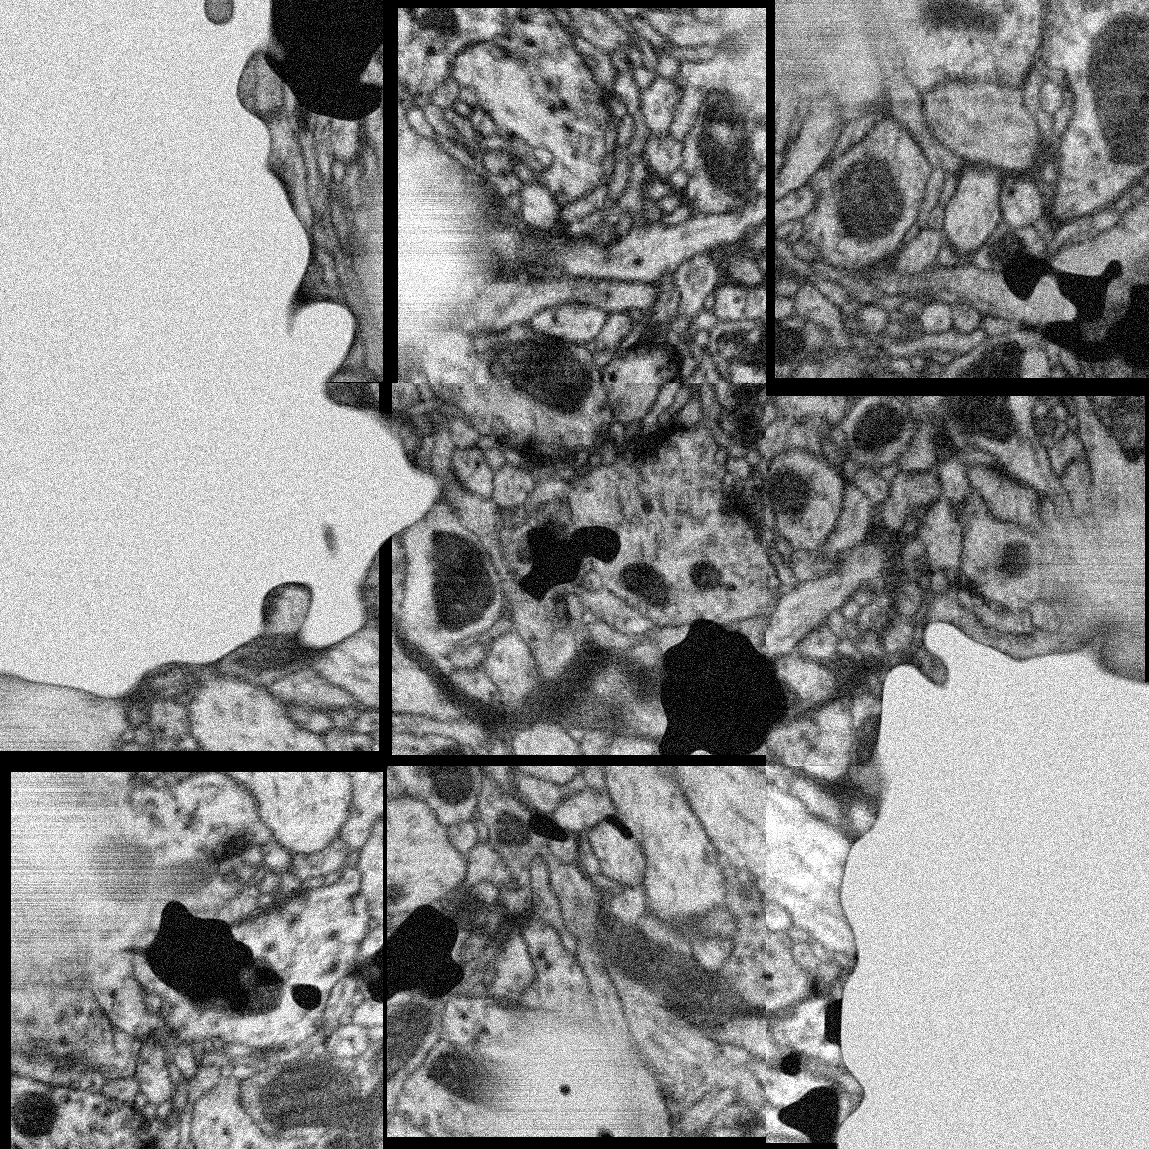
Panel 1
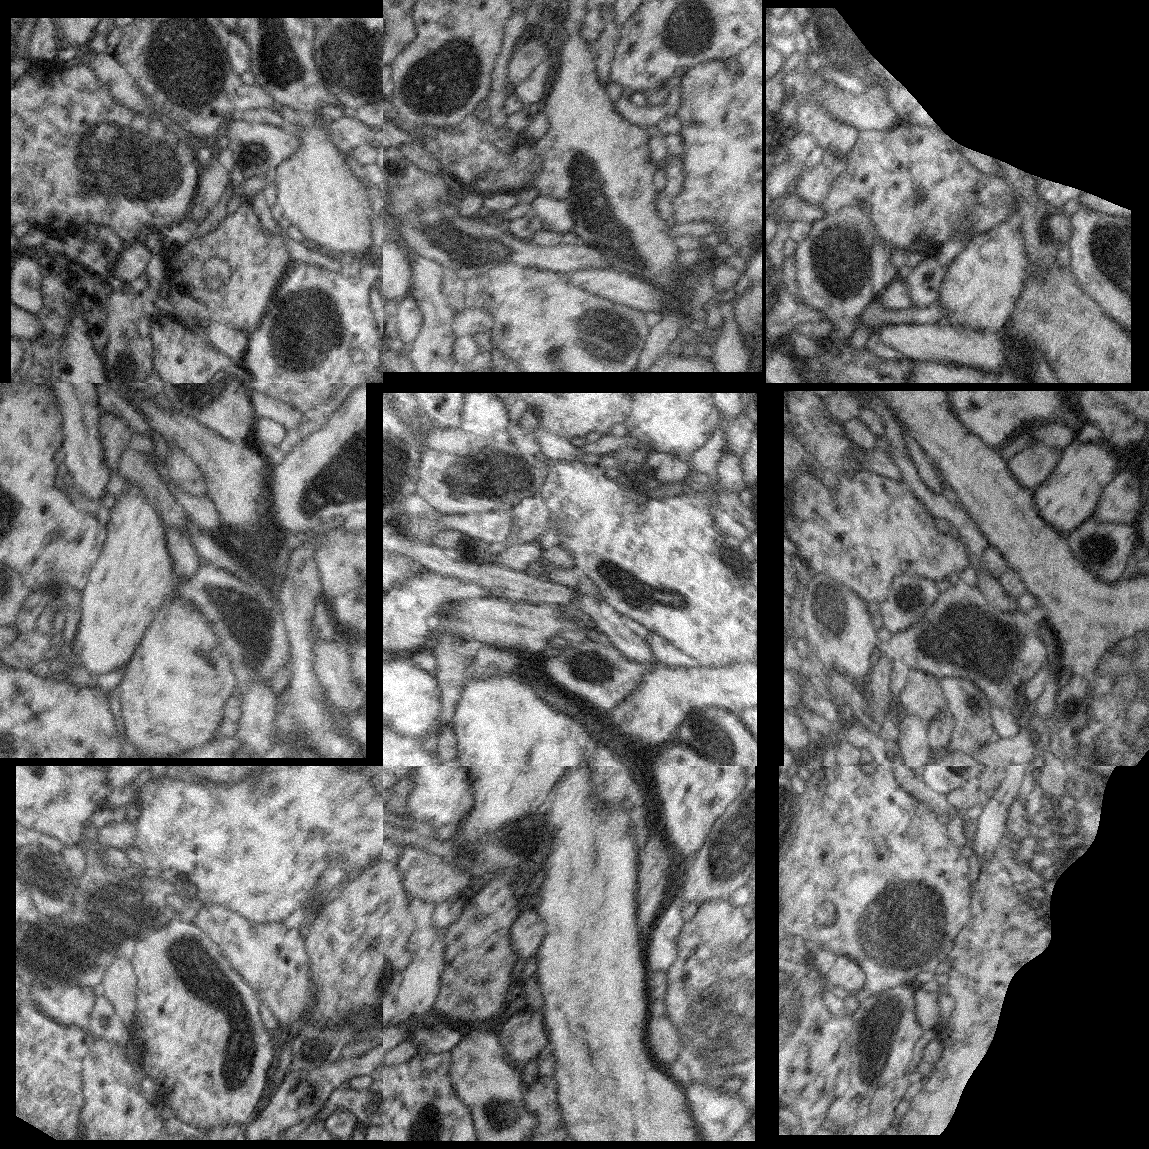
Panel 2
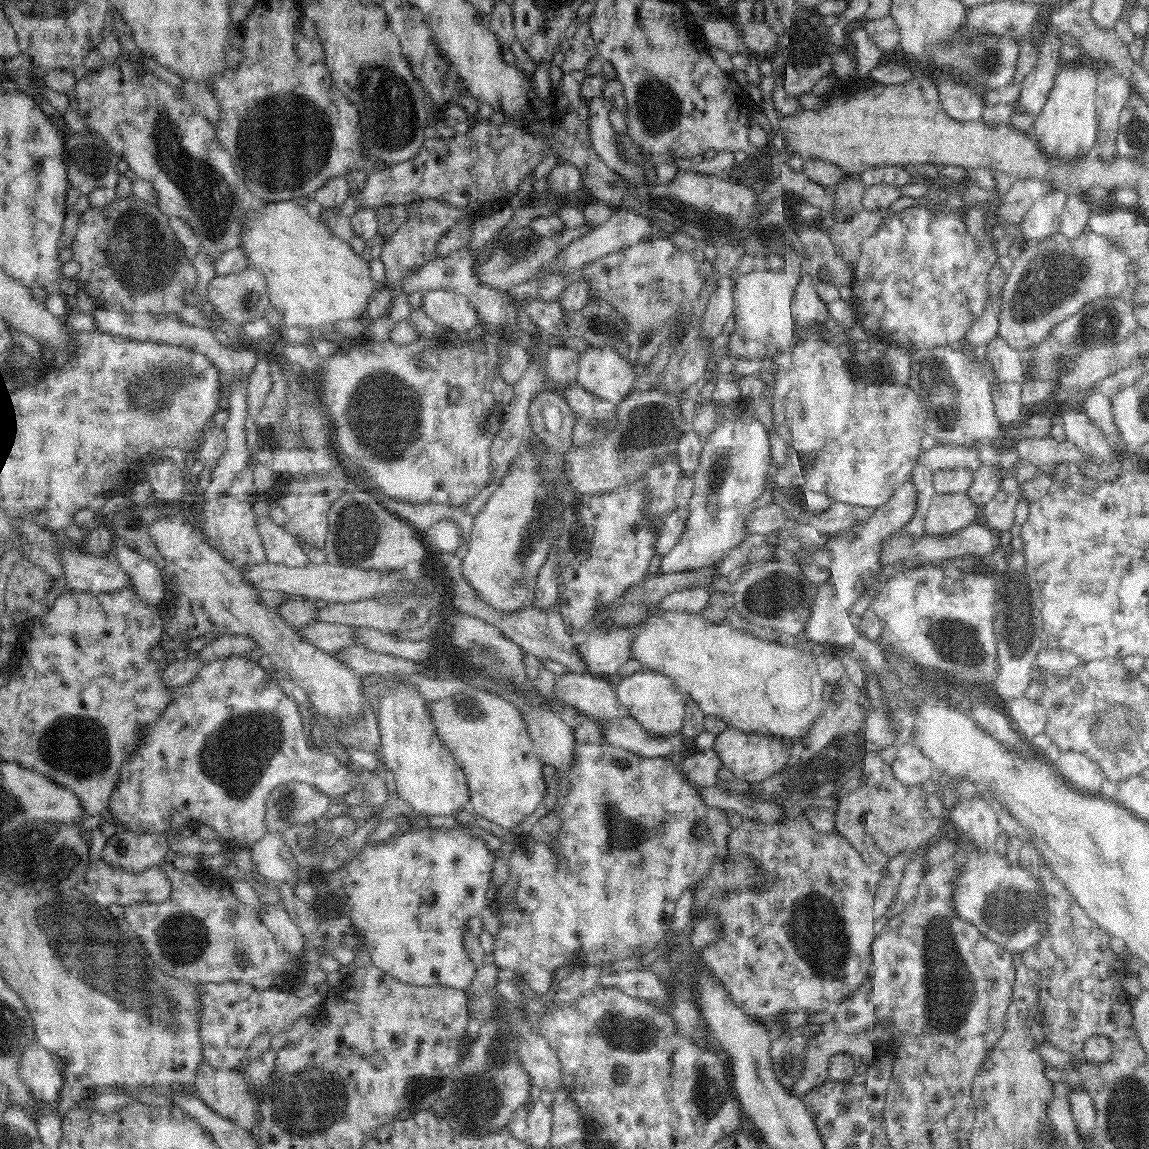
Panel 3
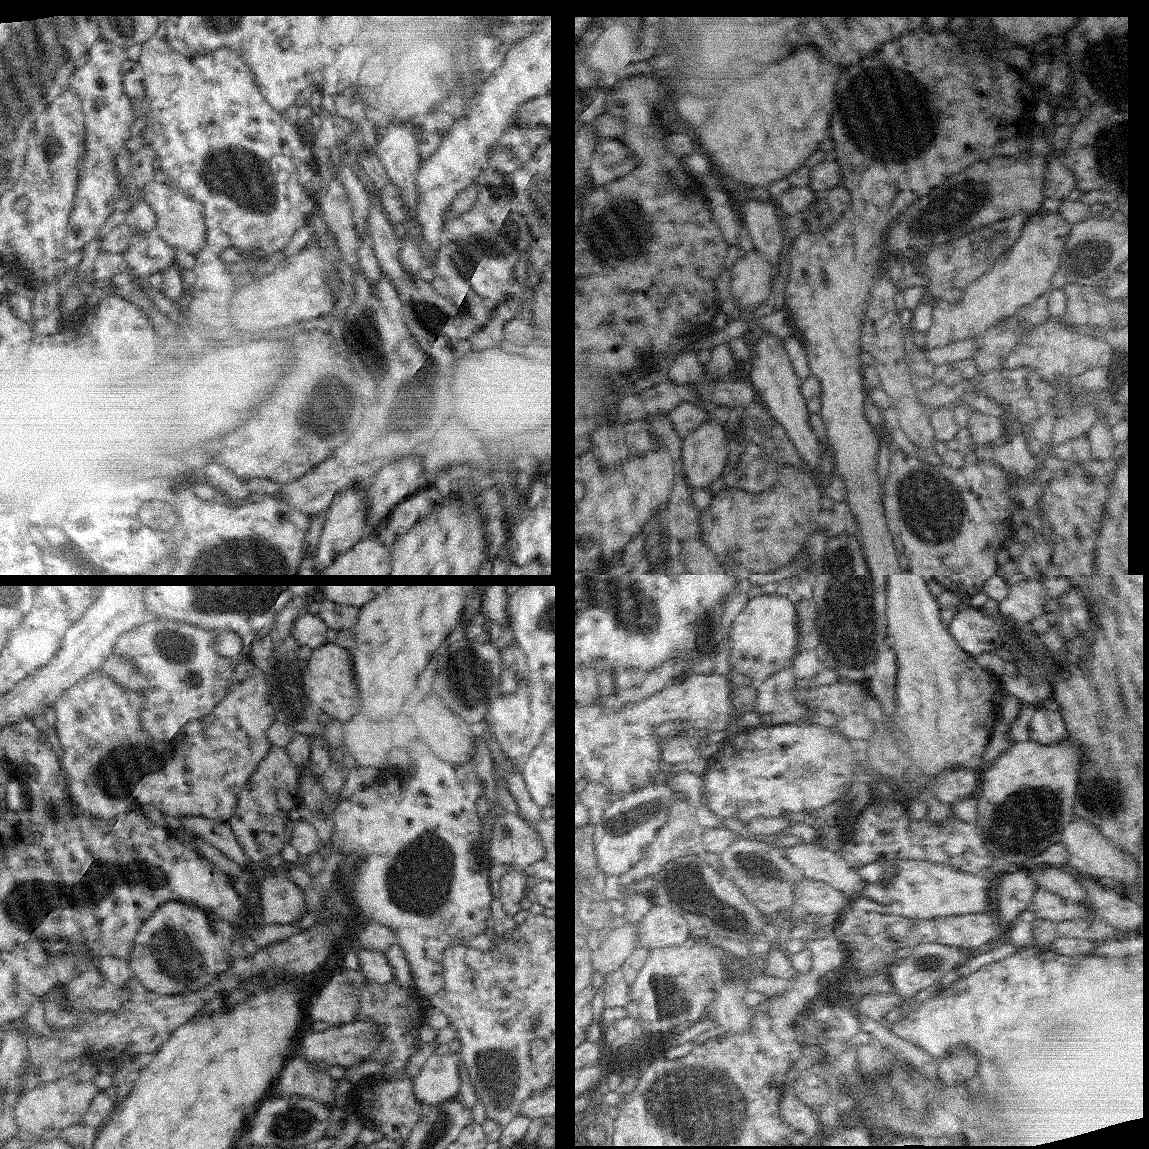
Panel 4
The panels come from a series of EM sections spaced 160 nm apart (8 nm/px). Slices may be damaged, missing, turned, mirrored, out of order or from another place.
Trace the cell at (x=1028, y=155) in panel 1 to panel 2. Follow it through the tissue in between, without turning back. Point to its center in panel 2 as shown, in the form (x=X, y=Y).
(x=1096, y=360)

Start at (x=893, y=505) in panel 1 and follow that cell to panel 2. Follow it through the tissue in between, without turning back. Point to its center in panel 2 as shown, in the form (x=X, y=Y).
(x=923, y=695)

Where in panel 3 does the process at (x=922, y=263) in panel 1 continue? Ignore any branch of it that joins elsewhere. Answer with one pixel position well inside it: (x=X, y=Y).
(x=1036, y=89)

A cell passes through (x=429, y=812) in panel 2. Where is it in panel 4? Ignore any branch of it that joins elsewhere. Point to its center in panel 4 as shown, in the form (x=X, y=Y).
(x=330, y=684)

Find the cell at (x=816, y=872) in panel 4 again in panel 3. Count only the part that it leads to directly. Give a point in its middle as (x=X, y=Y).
(x=1044, y=219)

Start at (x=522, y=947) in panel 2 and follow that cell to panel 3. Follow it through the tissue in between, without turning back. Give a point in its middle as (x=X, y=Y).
(x=911, y=767)

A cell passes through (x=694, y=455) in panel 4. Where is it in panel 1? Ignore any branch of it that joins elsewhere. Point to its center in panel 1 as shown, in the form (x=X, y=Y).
(x=511, y=487)

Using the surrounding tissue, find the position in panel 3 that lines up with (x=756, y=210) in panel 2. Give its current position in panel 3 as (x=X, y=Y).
(x=714, y=101)

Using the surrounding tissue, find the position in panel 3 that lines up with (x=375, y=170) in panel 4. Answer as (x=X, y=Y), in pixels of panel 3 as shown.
(x=251, y=593)

